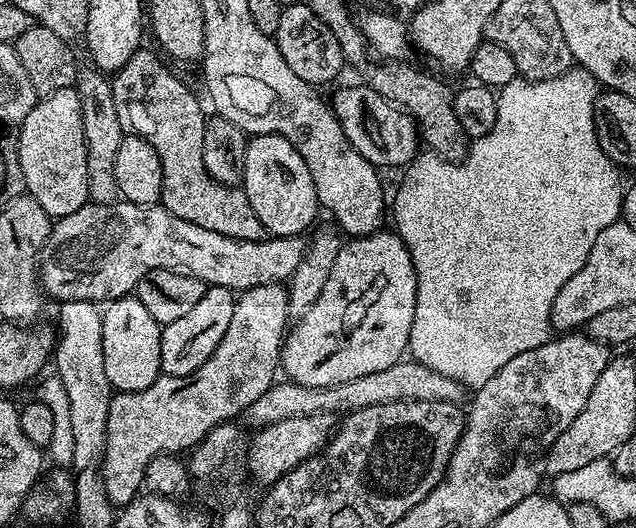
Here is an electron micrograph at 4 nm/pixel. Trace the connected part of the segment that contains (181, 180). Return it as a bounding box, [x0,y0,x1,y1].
[110,46,268,242]

